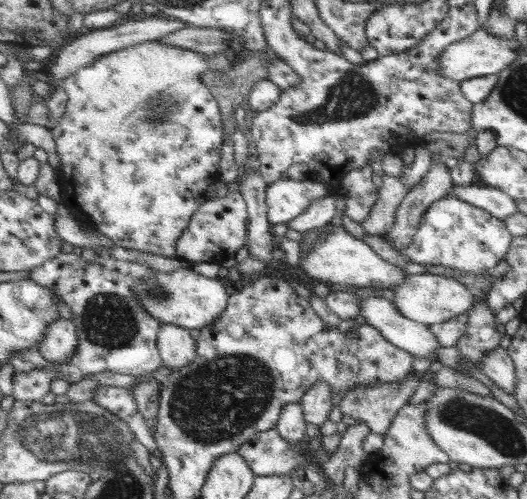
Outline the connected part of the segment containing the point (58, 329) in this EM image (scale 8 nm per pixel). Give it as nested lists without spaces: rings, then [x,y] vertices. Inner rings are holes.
[[[59,319],[59,323],[51,325],[51,331],[47,331],[47,339],[43,341],[43,347],[39,347],[39,353],[51,363],[51,365],[69,365],[79,355],[79,331],[73,321]]]

